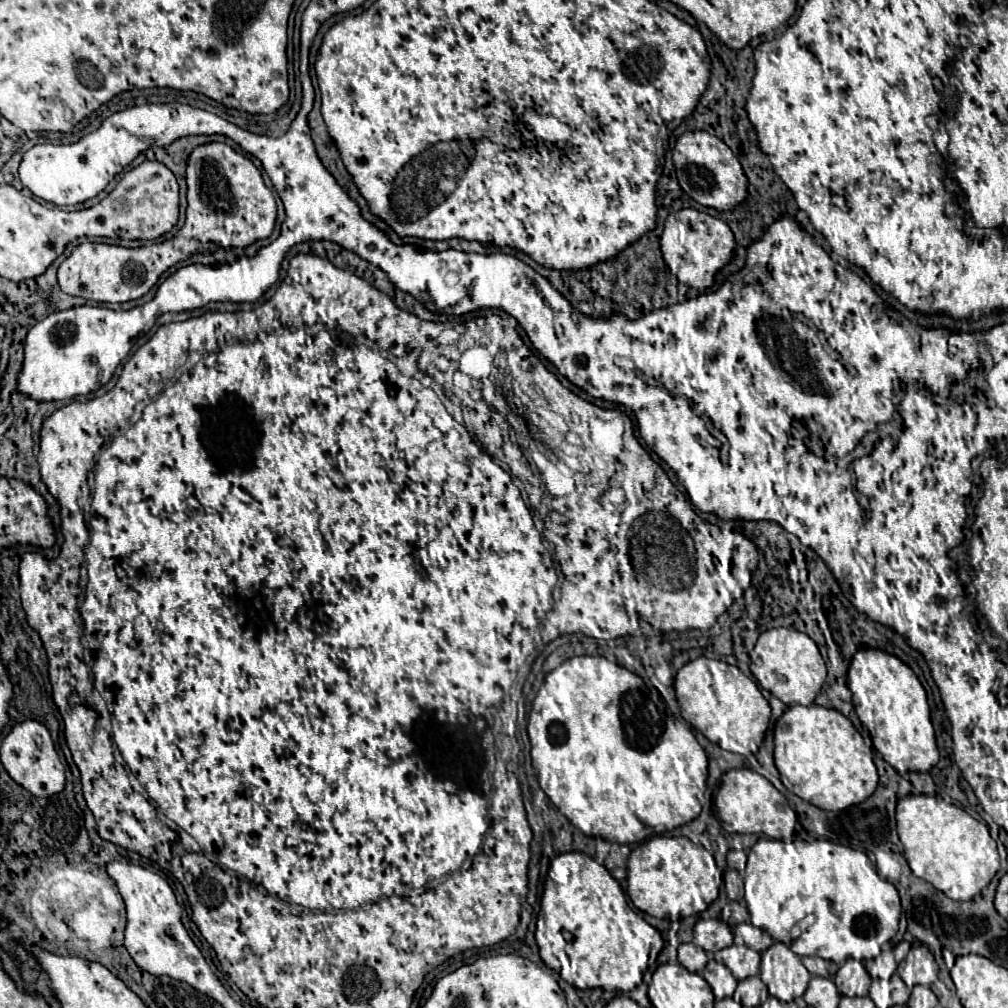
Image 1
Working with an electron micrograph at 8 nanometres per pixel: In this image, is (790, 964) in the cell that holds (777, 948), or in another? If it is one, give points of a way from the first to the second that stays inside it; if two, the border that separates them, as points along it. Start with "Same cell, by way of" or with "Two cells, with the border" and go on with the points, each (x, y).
Same cell, by way of (787, 955)

